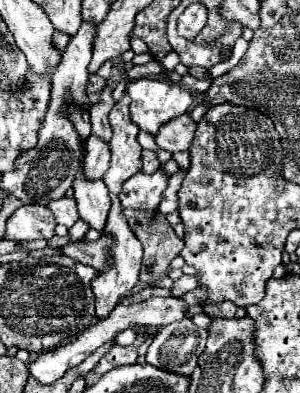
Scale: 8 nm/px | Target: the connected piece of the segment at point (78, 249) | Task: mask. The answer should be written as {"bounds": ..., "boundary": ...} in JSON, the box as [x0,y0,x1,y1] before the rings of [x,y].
{"bounds":[59,235,111,271],"boundary":[[[101,235],[97,241],[87,243],[87,241],[75,241],[65,247],[59,247],[61,255],[67,255],[83,265],[91,265],[97,271],[103,271],[107,265],[107,247],[111,245],[107,235]]]}

